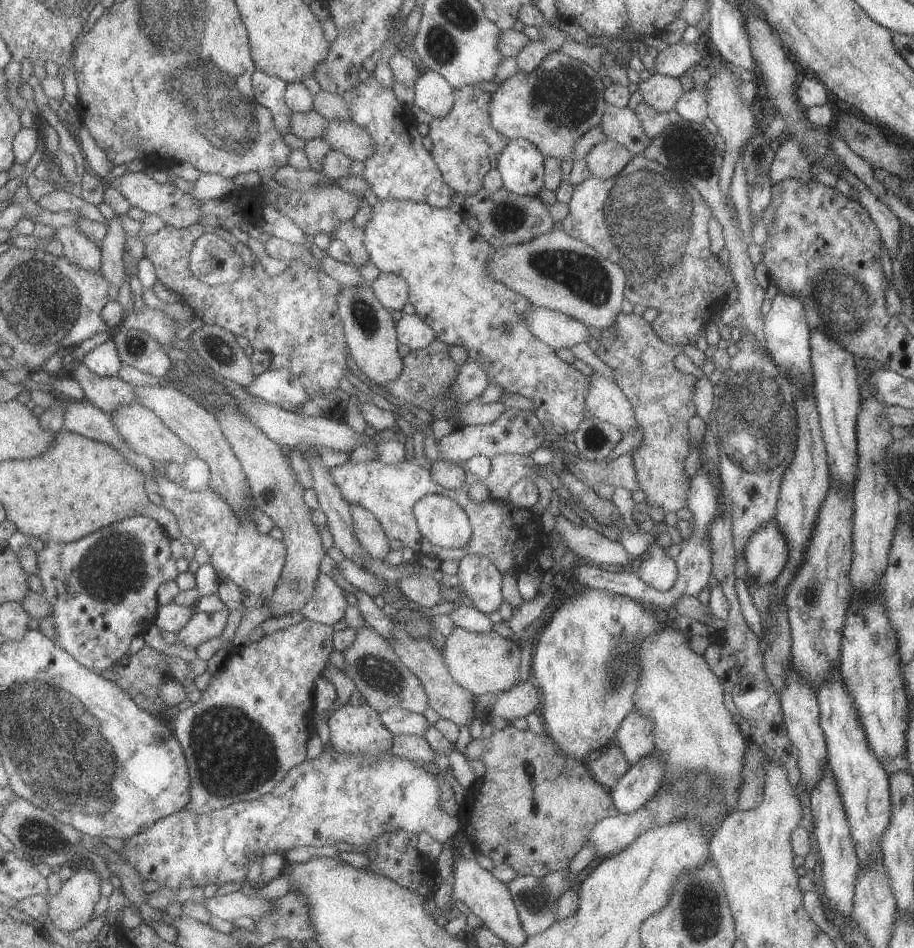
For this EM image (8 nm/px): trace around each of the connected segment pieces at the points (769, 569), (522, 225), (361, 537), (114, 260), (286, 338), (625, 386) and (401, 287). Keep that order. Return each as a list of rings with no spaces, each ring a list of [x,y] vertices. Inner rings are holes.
[[[775,518],[756,529],[745,550],[749,573],[763,585],[778,578],[789,557],[789,544]]]
[[[482,187],[476,194],[467,196],[458,209],[471,230],[480,233],[480,236],[496,249],[530,242],[541,234],[550,232],[555,223],[540,196],[519,195],[504,187],[496,192]]]
[[[352,504],[351,513],[357,539],[364,545],[369,556],[381,566],[385,556],[392,550],[390,538],[372,511]]]
[[[119,215],[108,220],[108,224],[107,234],[99,243],[102,255],[101,272],[109,283],[120,288],[126,276],[122,254],[128,234],[122,227]]]
[[[198,223],[183,229],[166,226],[153,234],[144,234],[142,239],[145,244],[145,256],[154,263],[158,281],[166,288],[176,292],[182,301],[189,304],[193,314],[198,316],[204,325],[220,325],[235,335],[245,336],[254,351],[270,352],[270,370],[286,369],[291,371],[300,379],[303,388],[307,389],[308,400],[314,398],[316,394],[325,396],[336,390],[339,388],[339,380],[346,376],[346,370],[352,372],[346,363],[351,350],[345,341],[344,325],[337,311],[339,308],[337,294],[341,286],[337,280],[330,278],[322,268],[313,268],[306,262],[302,262],[297,255],[295,259],[288,261],[289,265],[282,273],[270,275],[250,247],[238,241],[222,226],[201,226]],[[206,233],[214,233],[216,236],[226,239],[241,254],[245,265],[238,280],[226,285],[210,285],[193,275],[189,267],[189,256],[195,240]]]
[[[620,313],[616,322],[602,331],[602,340],[599,342],[597,356],[600,357],[611,369],[615,376],[615,382],[620,390],[629,398],[637,420],[637,426],[644,428],[644,437],[641,445],[632,450],[636,478],[639,488],[646,494],[645,501],[650,506],[662,508],[664,514],[678,512],[680,508],[688,510],[687,490],[692,478],[686,475],[684,460],[690,452],[688,421],[697,414],[697,406],[693,401],[694,385],[697,381],[693,374],[680,372],[674,366],[674,357],[680,352],[689,356],[692,362],[701,367],[708,359],[704,352],[694,345],[669,345],[666,344],[653,329],[650,323],[639,315]]]
[[[381,272],[370,285],[382,306],[389,311],[403,310],[409,302],[409,286],[400,275]]]

